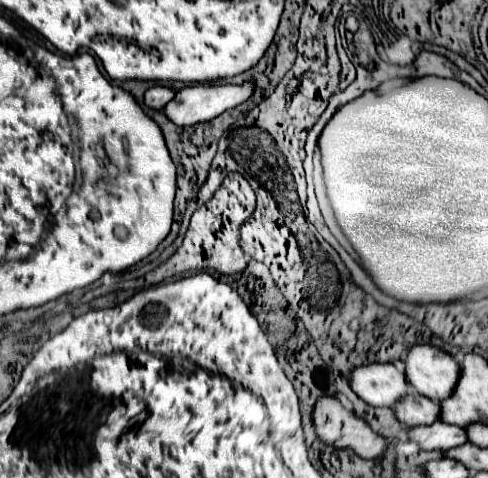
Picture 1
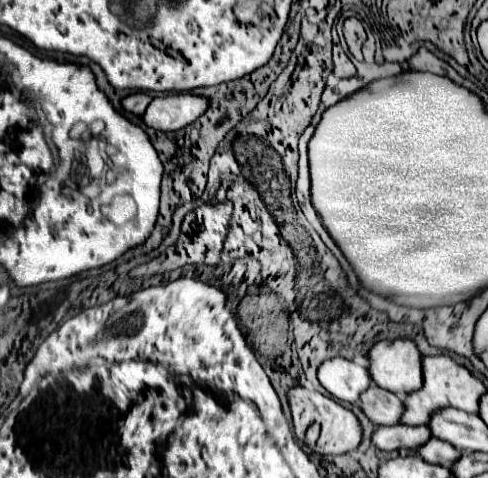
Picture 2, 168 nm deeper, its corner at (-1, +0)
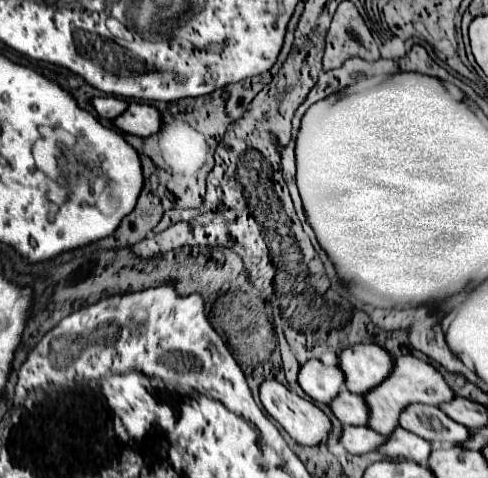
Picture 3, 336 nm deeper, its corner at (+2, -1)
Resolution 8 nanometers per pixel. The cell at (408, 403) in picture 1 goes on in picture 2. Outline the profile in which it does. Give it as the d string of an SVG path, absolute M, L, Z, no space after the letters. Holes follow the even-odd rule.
M369 386L359 398L359 408L375 426L393 426L403 414L403 402L393 392Z

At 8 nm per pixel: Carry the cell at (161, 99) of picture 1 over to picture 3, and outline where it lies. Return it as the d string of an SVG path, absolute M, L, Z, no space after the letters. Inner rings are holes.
M96 97L96 99L92 99L92 105L94 105L94 111L98 113L98 117L110 119L110 121L116 119L118 115L122 115L128 107L128 103L118 97Z

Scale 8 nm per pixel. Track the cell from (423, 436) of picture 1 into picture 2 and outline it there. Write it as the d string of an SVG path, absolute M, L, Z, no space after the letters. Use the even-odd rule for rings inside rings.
M381 426L373 430L371 444L379 450L397 450L397 448L417 448L431 438L427 426Z

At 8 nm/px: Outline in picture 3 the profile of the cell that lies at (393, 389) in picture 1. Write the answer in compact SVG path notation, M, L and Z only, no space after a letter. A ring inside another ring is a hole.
M310 359L298 373L300 387L318 403L330 403L340 387L346 383L342 369L338 365L324 365L318 359Z

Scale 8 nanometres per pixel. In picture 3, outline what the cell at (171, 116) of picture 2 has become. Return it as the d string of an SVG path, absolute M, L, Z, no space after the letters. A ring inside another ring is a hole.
M130 103L114 125L126 133L150 137L162 129L162 113L148 103Z

